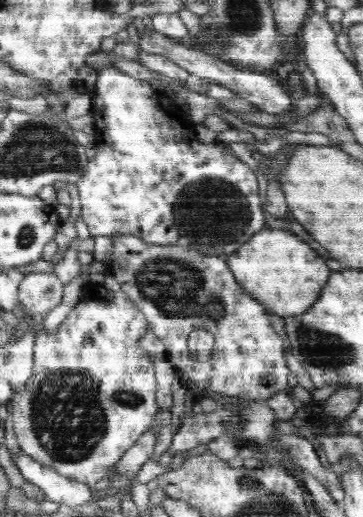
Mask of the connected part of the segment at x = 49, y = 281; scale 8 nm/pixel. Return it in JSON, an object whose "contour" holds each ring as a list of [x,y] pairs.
{"contour":[[[54,272],[28,273],[18,286],[18,302],[26,314],[45,316],[52,308],[61,304],[63,287],[64,284]]]}

